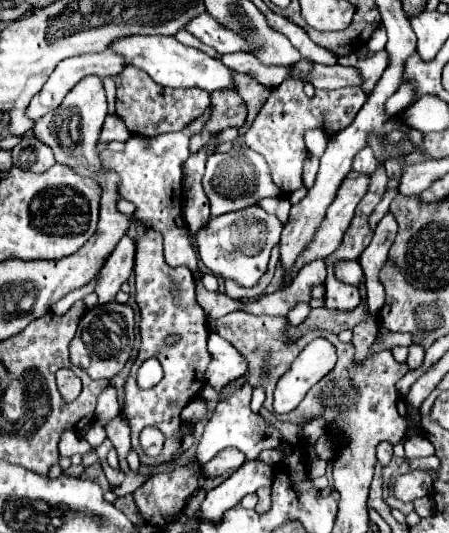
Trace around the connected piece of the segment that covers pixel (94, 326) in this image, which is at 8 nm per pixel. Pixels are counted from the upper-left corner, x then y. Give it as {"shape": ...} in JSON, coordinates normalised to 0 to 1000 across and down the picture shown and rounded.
{"shape":[[[243,567],[234,574],[220,574],[216,582],[189,585],[189,593],[176,604],[171,627],[154,649],[158,657],[158,679],[176,690],[185,690],[207,713],[238,709],[247,713],[256,702],[269,698],[269,690],[292,672],[301,645],[301,585],[287,570]]]}

